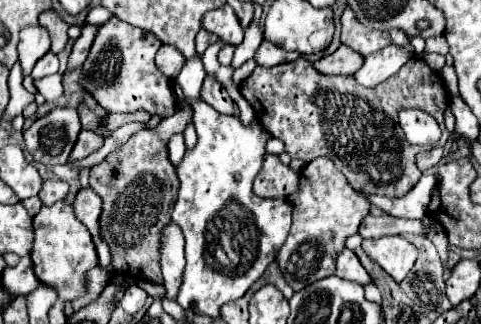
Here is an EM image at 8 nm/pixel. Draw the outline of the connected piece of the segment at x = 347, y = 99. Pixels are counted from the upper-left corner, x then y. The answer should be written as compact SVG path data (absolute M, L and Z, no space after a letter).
M301 56L297 62L285 62L273 68L257 66L251 72L251 76L241 84L241 94L257 112L257 120L261 122L261 126L285 144L285 150L293 160L299 158L303 162L309 162L313 158L327 156L345 174L345 178L355 190L379 194L385 198L403 198L407 192L413 190L413 186L421 178L421 170L415 164L415 156L423 150L423 146L413 146L405 140L401 126L397 122L399 110L418 108L432 115L443 130L443 136L437 142L437 146L445 146L449 138L449 132L443 124L443 110L449 102L449 92L443 84L441 74L433 72L421 58L407 60L397 74L393 74L389 80L381 82L379 86L363 88L353 80L353 76L319 74L313 68L313 64Z

